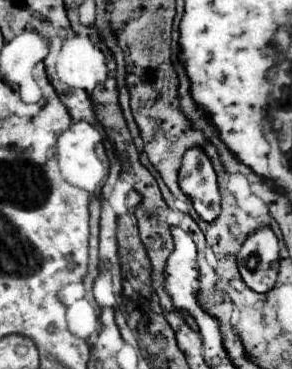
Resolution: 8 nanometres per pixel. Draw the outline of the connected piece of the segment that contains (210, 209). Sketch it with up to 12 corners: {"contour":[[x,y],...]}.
{"contour":[[203,148],[183,154],[179,186],[197,214],[219,214],[219,186]]}

